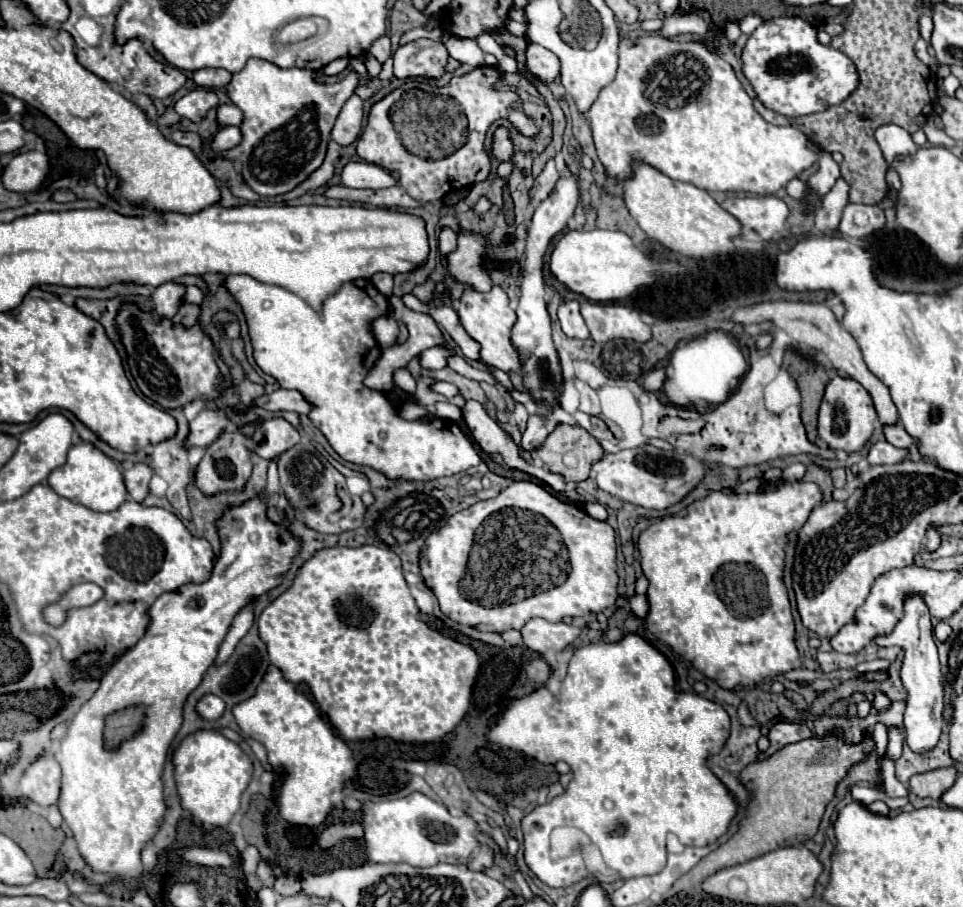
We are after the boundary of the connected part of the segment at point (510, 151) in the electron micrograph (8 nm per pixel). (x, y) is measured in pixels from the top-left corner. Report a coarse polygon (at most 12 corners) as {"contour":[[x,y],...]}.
{"contour":[[500,125],[492,135],[494,161],[510,161],[514,145],[510,131]]}

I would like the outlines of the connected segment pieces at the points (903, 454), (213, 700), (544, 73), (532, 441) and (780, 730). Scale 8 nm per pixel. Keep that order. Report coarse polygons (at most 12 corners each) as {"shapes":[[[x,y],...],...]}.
{"shapes":[[[878,441],[868,451],[870,465],[892,465],[908,457],[908,449]],[[208,693],[198,699],[196,711],[206,721],[224,713],[224,701]],[[526,45],[526,71],[544,83],[560,75],[560,59]],[[530,415],[522,451],[532,453],[548,437],[546,419]],[[776,723],[770,729],[770,747],[764,757],[778,749],[804,741],[810,729],[798,723]]]}

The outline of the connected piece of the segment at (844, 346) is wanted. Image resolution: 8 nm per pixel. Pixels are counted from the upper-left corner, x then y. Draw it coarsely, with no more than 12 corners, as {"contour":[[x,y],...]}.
{"contour":[[822,303],[736,309],[734,323],[772,321],[870,393],[880,423],[898,423],[888,387]]}

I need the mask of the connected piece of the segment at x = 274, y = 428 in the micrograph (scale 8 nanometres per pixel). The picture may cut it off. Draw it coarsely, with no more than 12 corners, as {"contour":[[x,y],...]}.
{"contour":[[284,419],[264,421],[250,449],[272,461],[300,441]]}

